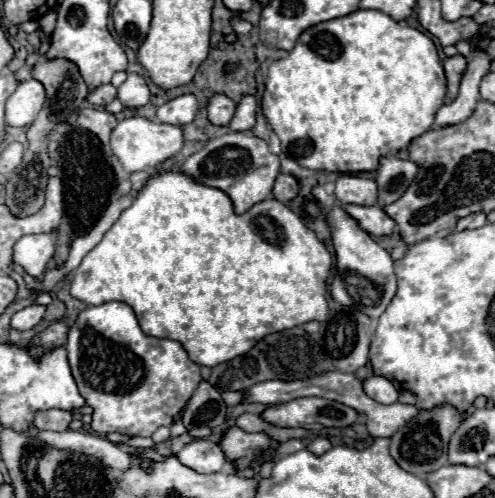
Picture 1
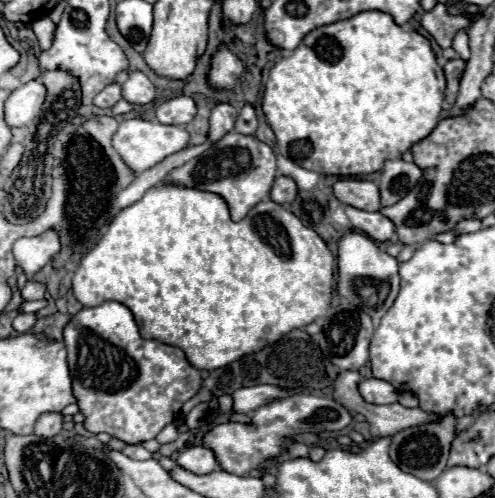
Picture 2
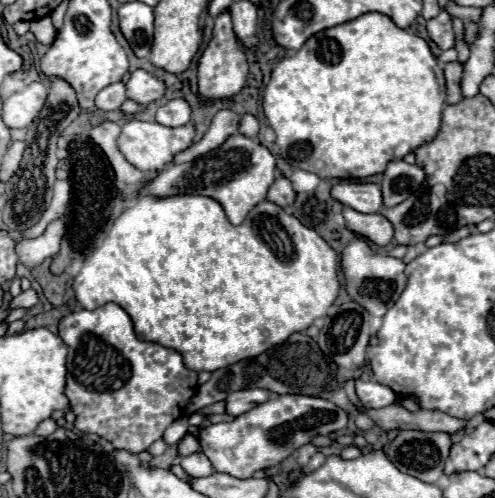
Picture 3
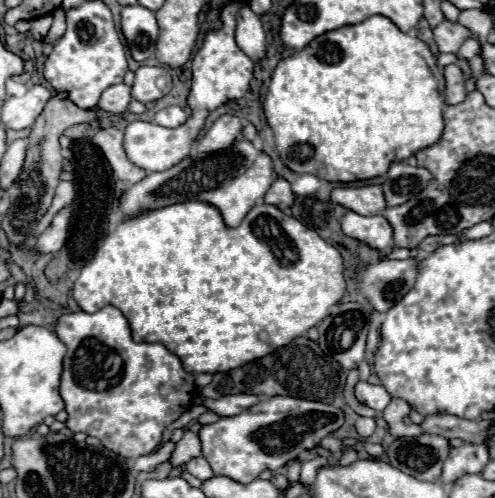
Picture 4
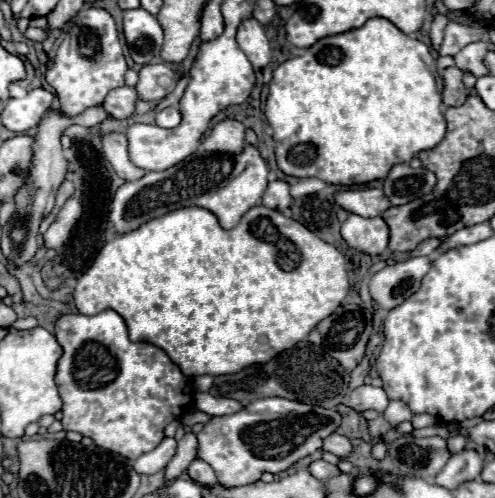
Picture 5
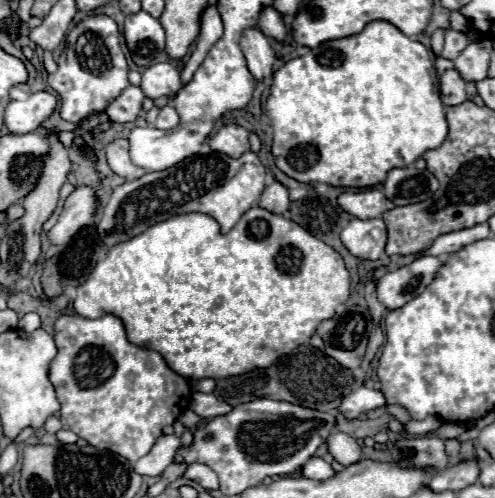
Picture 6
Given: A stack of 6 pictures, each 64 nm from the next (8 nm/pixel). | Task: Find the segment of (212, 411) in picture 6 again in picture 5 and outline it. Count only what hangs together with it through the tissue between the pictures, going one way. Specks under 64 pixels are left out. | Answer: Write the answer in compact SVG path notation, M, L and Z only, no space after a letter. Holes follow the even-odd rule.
M194 394L194 408L208 414L208 416L224 416L224 414L234 414L242 410L242 404L232 400L232 398L216 398L212 394Z

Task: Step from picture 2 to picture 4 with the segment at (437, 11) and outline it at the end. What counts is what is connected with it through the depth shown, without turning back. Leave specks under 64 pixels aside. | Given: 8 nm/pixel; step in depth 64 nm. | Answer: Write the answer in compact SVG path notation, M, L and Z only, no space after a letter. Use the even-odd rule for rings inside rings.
M444 20L438 28L434 28L434 40L440 48L442 54L446 52L458 52L460 46L468 40L468 38L478 38L472 30L468 30L466 26L458 24L458 22L450 22L450 20Z

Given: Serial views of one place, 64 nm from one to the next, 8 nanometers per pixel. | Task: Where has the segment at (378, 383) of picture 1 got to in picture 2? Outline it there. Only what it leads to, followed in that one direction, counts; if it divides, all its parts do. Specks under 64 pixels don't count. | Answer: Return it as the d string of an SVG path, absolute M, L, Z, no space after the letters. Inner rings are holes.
M364 378L358 384L360 394L364 396L364 400L368 400L370 404L394 404L398 402L398 392L392 384L378 380L378 378Z

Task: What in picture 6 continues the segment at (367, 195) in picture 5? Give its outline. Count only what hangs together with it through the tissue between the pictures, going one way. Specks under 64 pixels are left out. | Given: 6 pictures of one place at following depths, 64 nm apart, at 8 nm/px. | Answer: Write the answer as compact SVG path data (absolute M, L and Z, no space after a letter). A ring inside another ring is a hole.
M370 188L370 190L360 190L360 192L344 192L338 196L338 204L342 206L344 212L348 212L350 216L360 218L360 220L378 218L384 212L394 208L392 200L388 200L380 188Z

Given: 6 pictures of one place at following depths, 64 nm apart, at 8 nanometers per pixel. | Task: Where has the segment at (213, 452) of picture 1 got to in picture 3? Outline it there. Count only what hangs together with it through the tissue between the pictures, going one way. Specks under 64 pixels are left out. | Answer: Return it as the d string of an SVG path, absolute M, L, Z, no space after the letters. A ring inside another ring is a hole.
M196 452L196 454L190 454L190 456L184 456L180 466L194 478L202 478L202 476L210 476L214 472L210 460L202 454L202 452Z

